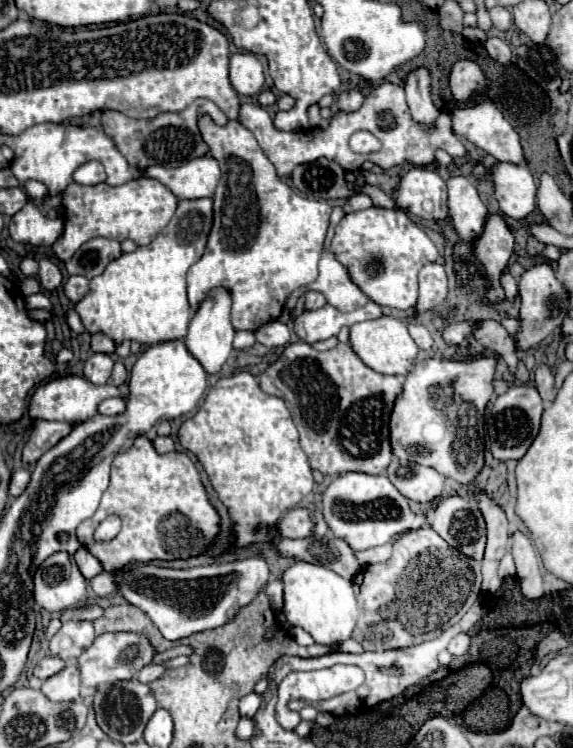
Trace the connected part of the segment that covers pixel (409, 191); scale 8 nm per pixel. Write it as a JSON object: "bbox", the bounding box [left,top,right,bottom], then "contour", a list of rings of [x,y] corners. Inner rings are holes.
{"bbox":[397,167,447,219],"contour":[[[413,167],[401,177],[397,205],[421,219],[447,217],[445,181],[431,167]]]}

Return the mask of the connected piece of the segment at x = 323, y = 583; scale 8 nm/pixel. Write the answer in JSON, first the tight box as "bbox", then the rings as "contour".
{"bbox":[283,561,359,649],"contour":[[[295,561],[285,569],[283,585],[283,615],[287,617],[287,623],[303,627],[317,643],[329,645],[331,649],[337,649],[339,641],[351,637],[359,615],[351,581],[343,579],[323,565]]]}

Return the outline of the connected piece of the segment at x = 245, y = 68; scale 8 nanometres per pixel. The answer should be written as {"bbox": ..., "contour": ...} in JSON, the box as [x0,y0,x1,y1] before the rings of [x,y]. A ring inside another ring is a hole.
{"bbox":[229,51,265,95],"contour":[[[241,51],[241,53],[233,53],[231,55],[231,65],[229,65],[229,79],[233,89],[239,95],[259,95],[265,83],[265,75],[263,75],[263,65],[261,61],[249,53],[249,51]]]}

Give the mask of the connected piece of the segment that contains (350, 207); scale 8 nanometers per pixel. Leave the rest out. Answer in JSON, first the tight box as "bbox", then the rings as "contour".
{"bbox":[343,193,373,214],"contour":[[[358,193],[347,200],[343,209],[347,214],[353,211],[367,209],[372,205],[373,205],[372,200],[368,195],[364,193]]]}

